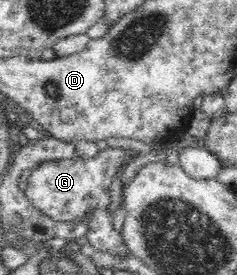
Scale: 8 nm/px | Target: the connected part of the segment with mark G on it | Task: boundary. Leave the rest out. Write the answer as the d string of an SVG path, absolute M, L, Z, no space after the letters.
M102 144L100 151L90 159L51 159L41 161L32 167L26 186L26 197L41 214L49 216L55 222L67 224L83 222L86 231L82 239L91 248L110 254L115 258L129 258L131 249L123 239L123 231L113 228L111 206L111 184L125 166L139 156L139 151L123 146L113 148Z

